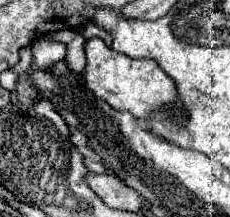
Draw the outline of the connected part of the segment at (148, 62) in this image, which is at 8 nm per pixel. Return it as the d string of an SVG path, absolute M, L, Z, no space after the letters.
M102 39L86 41L86 87L116 109L130 111L134 117L150 119L152 111L160 111L176 101L176 83L152 59L130 59L106 47Z

